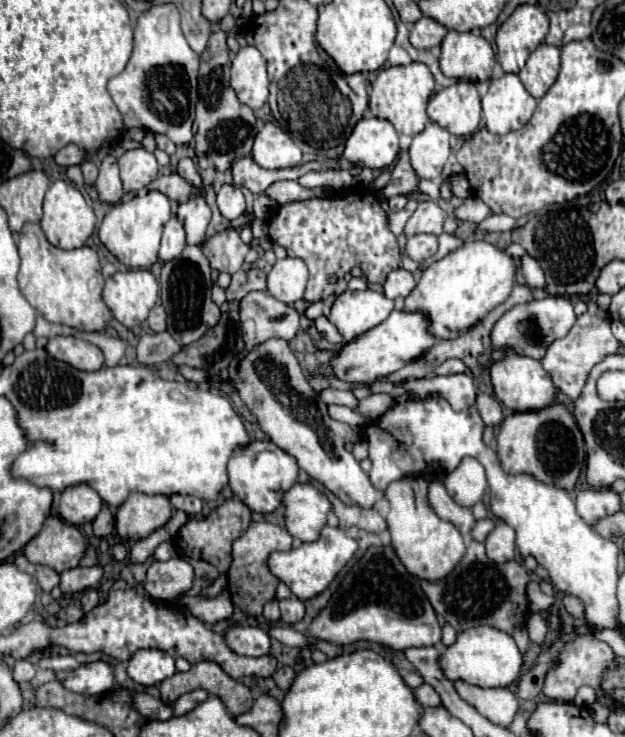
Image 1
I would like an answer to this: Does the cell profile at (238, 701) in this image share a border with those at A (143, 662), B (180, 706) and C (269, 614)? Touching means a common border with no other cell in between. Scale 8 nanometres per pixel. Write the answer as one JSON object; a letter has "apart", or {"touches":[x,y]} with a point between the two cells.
{"A":{"touches":[167,678]},"B":{"touches":[192,690]},"C":"apart"}

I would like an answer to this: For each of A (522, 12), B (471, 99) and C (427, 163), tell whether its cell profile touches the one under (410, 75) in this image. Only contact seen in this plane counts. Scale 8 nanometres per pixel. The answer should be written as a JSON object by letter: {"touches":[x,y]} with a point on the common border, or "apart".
{"A":"apart","B":{"touches":[428,102]},"C":{"touches":[421,131]}}

